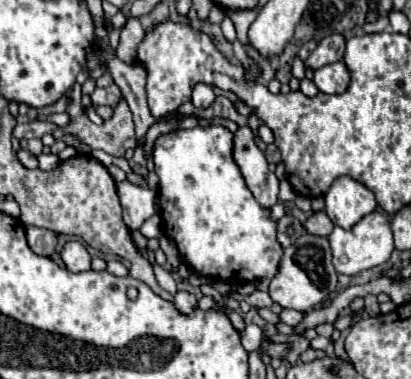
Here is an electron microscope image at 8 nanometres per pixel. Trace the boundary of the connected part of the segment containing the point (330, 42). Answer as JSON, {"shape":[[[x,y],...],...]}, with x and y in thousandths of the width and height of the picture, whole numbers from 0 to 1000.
{"shape":[[[800,92],[786,108],[776,108],[771,129],[752,145],[752,156],[742,161],[742,182],[771,187],[776,177],[820,166],[835,156],[839,140],[839,103],[835,92]]]}

